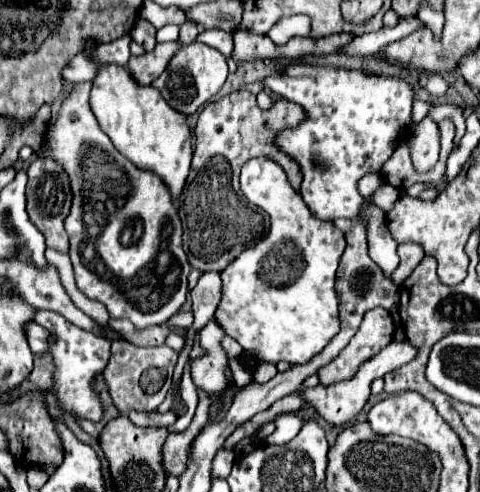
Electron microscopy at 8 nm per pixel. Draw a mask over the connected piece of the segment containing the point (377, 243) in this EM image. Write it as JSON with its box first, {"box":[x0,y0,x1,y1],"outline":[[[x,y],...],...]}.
{"box":[360,203,400,277],"outline":[[[370,203],[364,205],[360,219],[368,221],[368,245],[370,245],[370,257],[376,265],[380,265],[380,269],[384,271],[384,275],[392,277],[392,273],[396,271],[400,259],[396,255],[396,241],[392,241],[392,233],[388,231],[386,223],[384,223],[384,215],[382,211],[378,211],[376,207],[372,207]]]}

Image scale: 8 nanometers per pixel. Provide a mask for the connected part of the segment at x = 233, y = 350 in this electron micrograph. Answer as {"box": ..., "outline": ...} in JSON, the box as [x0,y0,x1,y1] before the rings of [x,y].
{"box":[221,336,243,359],"outline":[[[225,336],[221,345],[224,348],[228,359],[231,357],[238,357],[243,353],[243,349],[240,344],[231,337]]]}

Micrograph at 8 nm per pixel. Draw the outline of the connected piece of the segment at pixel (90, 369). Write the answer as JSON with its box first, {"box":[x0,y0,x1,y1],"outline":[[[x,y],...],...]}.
{"box":[36,311,110,421],"outline":[[[38,311],[36,313],[36,323],[46,327],[48,331],[52,331],[56,335],[56,343],[50,347],[50,353],[54,357],[56,363],[56,373],[54,373],[54,381],[56,381],[56,397],[62,403],[62,407],[66,407],[72,415],[80,415],[92,421],[100,421],[102,417],[102,407],[100,401],[96,397],[96,393],[90,389],[90,383],[94,379],[96,373],[104,371],[104,367],[108,365],[108,357],[110,357],[110,341],[104,337],[98,337],[90,331],[84,331],[80,327],[74,327],[72,323],[68,323],[64,317],[60,317],[54,311]]]}

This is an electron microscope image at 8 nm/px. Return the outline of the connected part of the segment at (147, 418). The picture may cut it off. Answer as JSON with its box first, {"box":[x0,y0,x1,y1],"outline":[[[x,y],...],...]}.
{"box":[130,411,176,427],"outline":[[[130,411],[130,421],[140,427],[170,427],[176,421],[174,413],[160,413],[160,411]]]}

